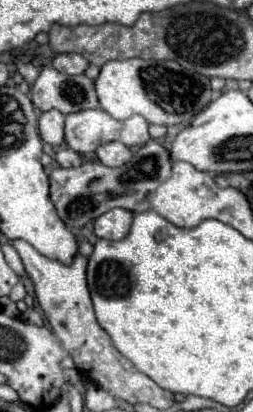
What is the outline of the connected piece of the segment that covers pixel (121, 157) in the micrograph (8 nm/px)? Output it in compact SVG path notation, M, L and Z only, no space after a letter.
M110 142L96 148L96 158L106 166L122 166L132 158L132 152L122 142Z

